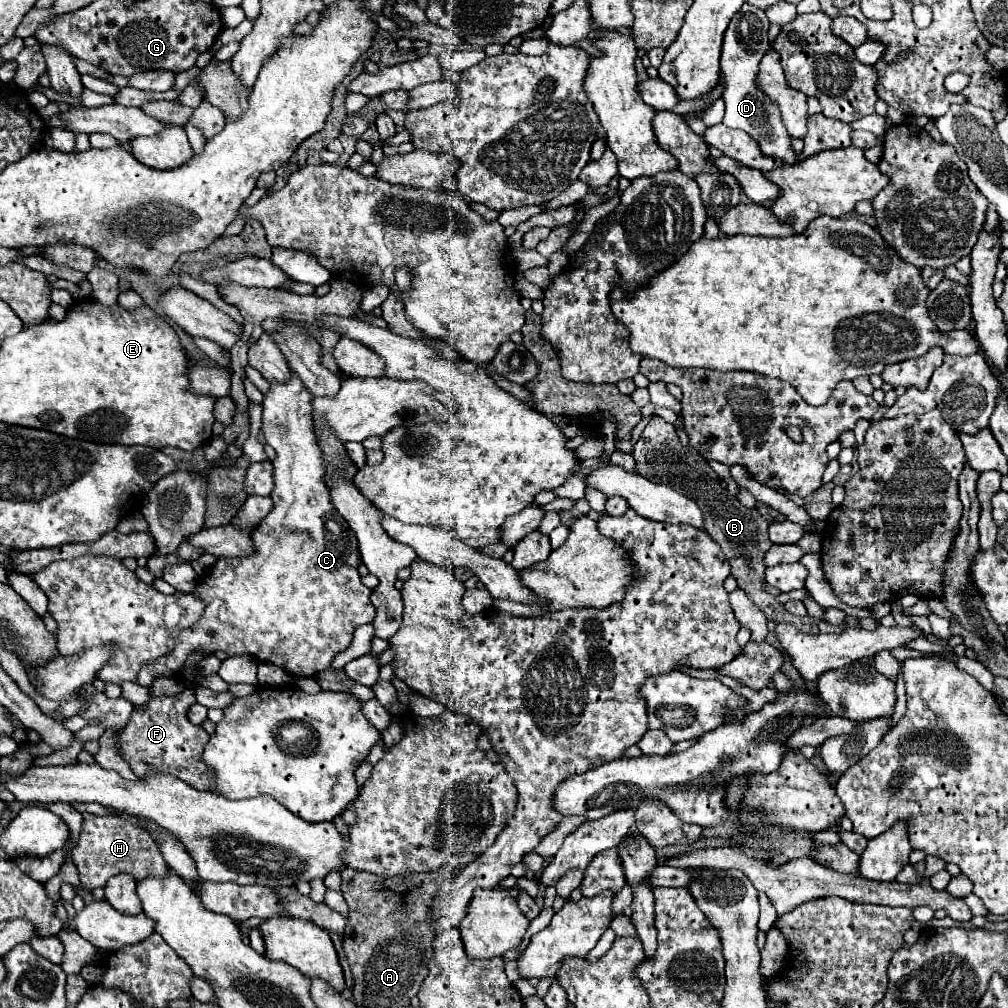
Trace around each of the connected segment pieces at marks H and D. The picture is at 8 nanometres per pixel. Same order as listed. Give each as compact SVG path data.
M93 817L91 821L83 821L81 837L71 849L71 857L79 871L79 881L87 891L105 887L107 879L117 873L131 873L135 879L143 879L147 875L163 877L167 873L167 863L151 833L141 829L137 823L119 817Z
M745 3L741 11L731 19L721 53L721 77L723 77L723 101L725 101L725 117L723 123L733 129L745 131L751 139L755 139L761 147L763 155L771 155L781 159L785 165L793 165L799 161L797 153L791 147L791 135L787 133L779 107L757 87L757 73L763 55L771 49L769 37L769 19L765 11L751 7Z

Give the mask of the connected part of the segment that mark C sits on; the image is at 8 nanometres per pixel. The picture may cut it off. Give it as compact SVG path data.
M293 375L289 383L273 383L271 391L265 395L263 401L263 435L265 441L277 451L273 459L273 481L275 489L271 499L275 503L273 511L259 523L259 527L251 533L255 543L255 553L243 559L231 557L215 557L215 555L201 555L193 563L195 573L203 575L195 587L195 595L203 599L205 613L195 623L195 627L185 629L177 637L175 651L163 657L163 661L149 663L141 673L137 683L149 687L157 675L167 673L169 669L175 671L185 663L187 655L197 651L203 655L211 655L215 651L225 651L227 655L251 655L257 661L273 663L295 677L313 677L319 671L325 671L333 657L345 651L353 639L353 631L375 619L375 607L369 601L371 589L361 583L357 565L361 563L359 547L355 533L347 527L347 521L335 511L327 485L323 481L325 465L321 459L319 445L315 441L313 431L313 409L311 409L311 393L299 385L299 377Z

